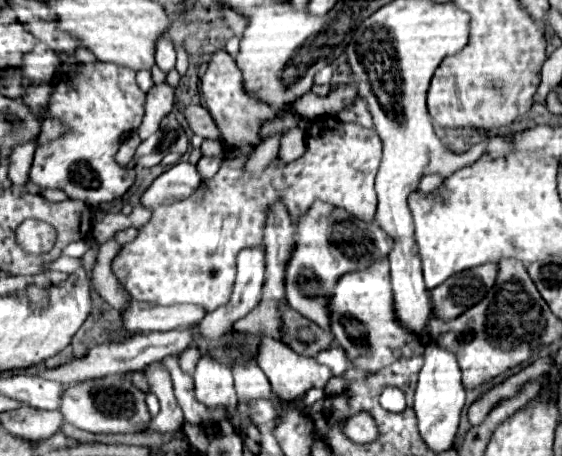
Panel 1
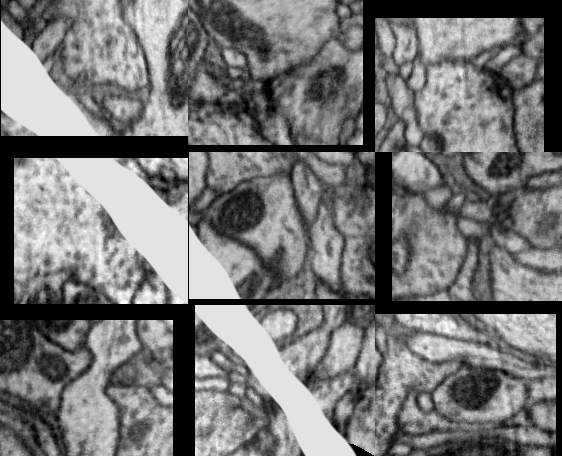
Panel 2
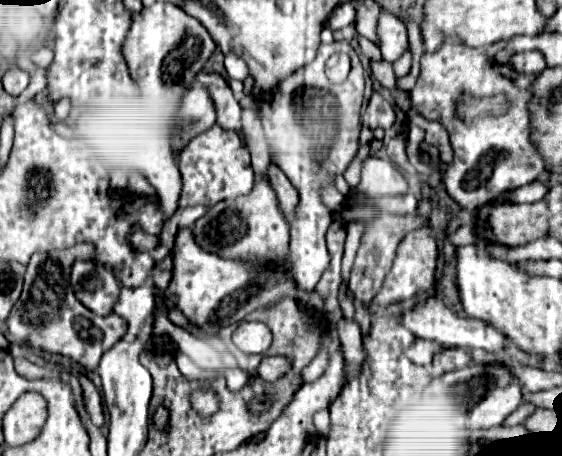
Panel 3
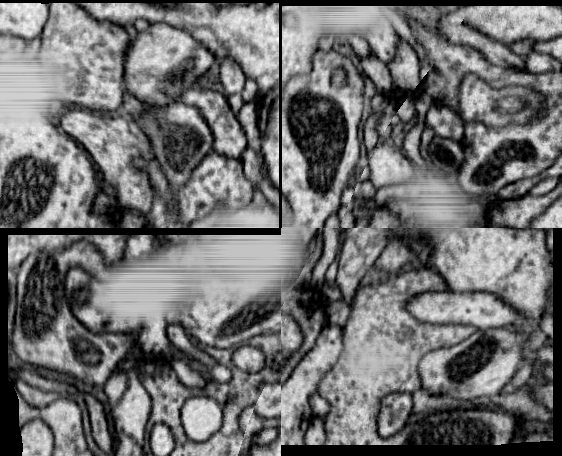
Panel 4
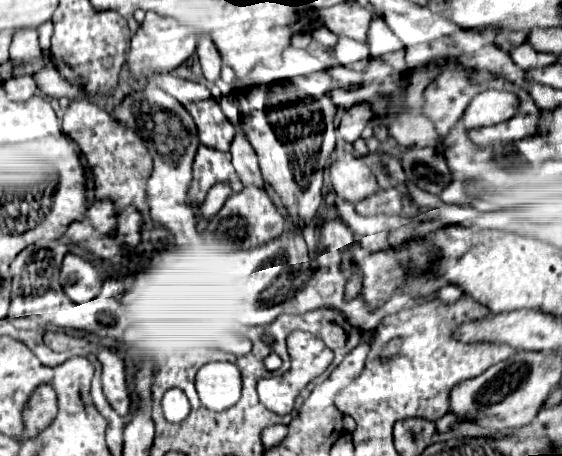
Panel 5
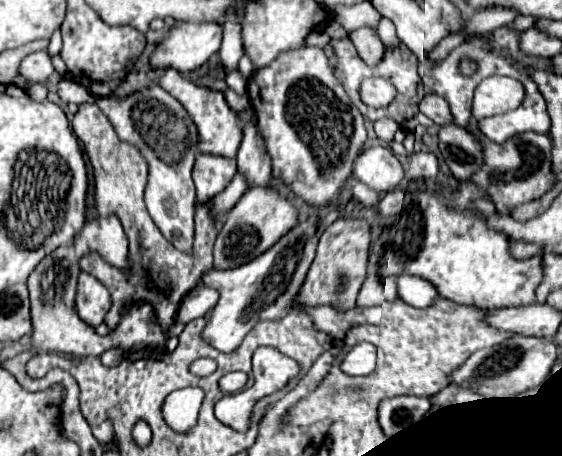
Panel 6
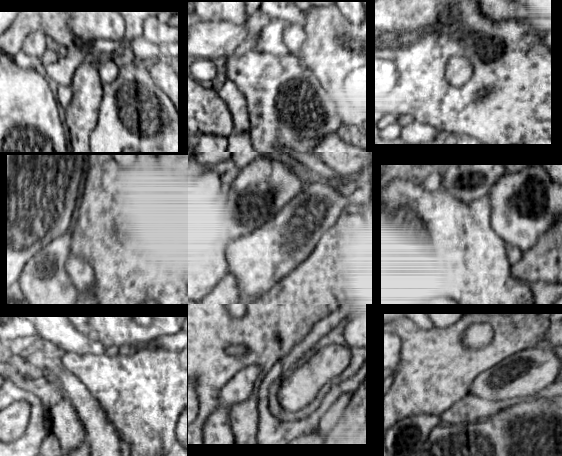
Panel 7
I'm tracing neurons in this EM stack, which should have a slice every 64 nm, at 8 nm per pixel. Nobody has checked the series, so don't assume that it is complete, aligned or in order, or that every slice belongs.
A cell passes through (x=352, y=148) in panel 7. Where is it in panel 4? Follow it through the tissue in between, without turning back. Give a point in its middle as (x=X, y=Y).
(x=388, y=166)

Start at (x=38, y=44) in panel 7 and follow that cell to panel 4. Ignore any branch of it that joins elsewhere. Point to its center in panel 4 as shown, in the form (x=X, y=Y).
(x=10, y=48)

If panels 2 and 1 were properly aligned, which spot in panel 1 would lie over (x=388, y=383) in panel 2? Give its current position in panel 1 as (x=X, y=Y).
(x=186, y=389)

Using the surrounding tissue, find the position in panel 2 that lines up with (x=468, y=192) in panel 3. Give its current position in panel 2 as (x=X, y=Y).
(x=498, y=179)

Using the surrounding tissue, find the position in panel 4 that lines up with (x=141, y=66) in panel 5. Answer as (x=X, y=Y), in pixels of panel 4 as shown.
(x=149, y=77)

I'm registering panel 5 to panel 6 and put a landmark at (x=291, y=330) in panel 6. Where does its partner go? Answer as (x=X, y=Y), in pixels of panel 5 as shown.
(x=323, y=318)

